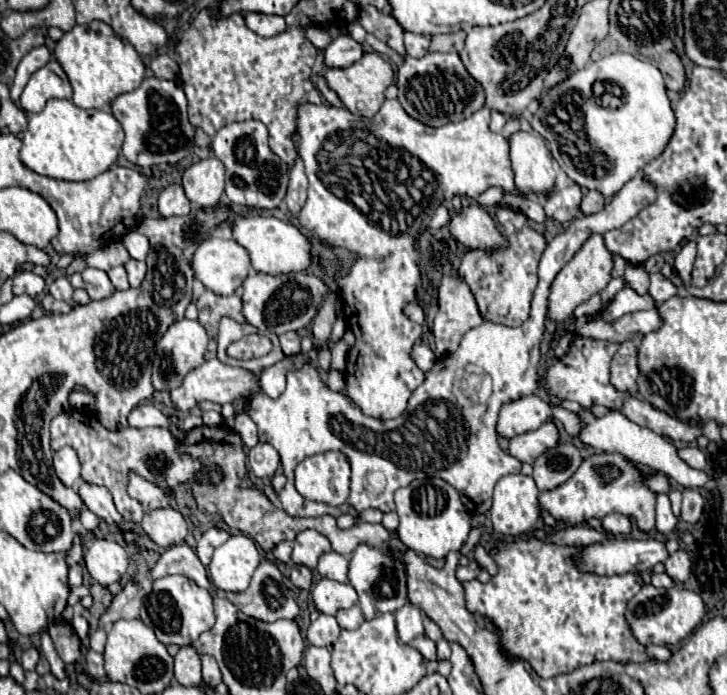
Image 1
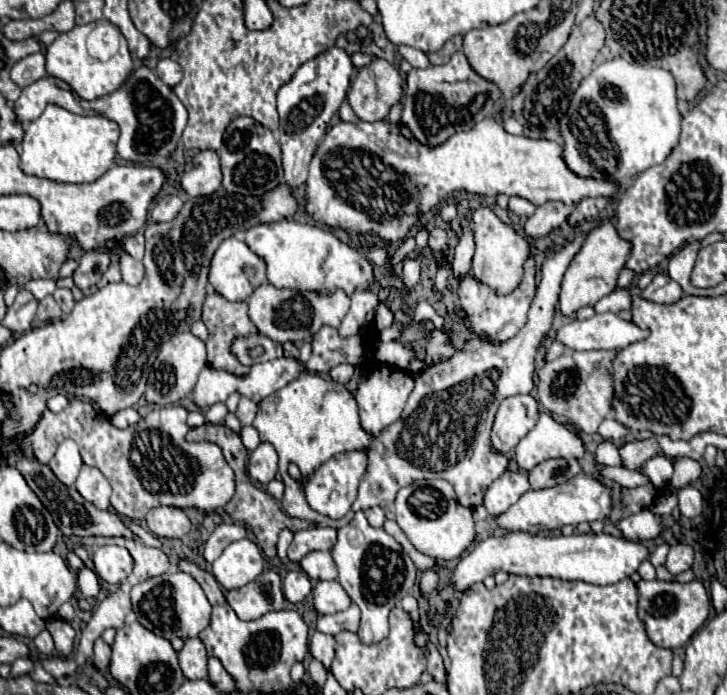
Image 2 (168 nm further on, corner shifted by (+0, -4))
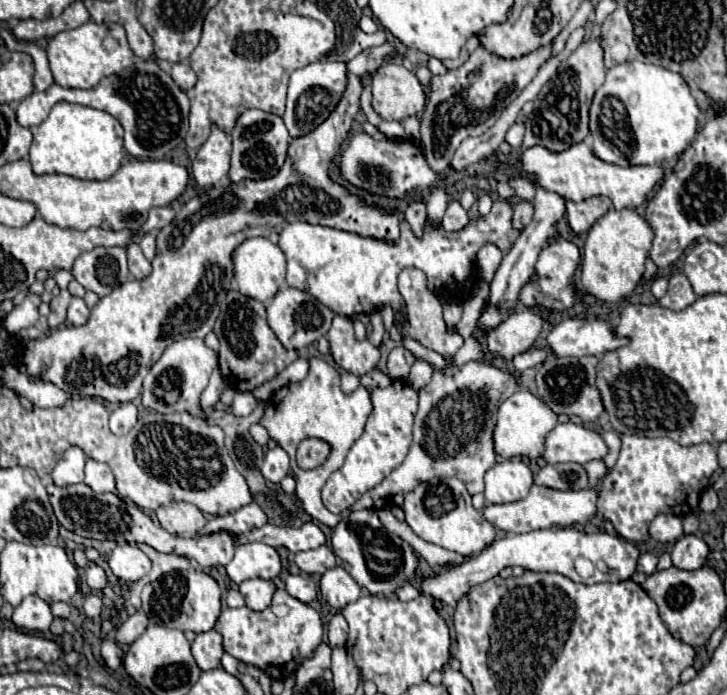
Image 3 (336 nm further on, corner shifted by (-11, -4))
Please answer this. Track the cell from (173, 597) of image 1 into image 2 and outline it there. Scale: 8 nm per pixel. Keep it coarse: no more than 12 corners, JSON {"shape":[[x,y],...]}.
{"shape":[[184,572],[132,588],[134,610],[162,638],[196,638],[210,602]]}

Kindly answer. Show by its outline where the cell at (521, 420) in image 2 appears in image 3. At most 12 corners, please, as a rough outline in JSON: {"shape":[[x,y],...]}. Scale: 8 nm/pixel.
{"shape":[[529,390],[497,410],[501,458],[541,460],[553,410]]}

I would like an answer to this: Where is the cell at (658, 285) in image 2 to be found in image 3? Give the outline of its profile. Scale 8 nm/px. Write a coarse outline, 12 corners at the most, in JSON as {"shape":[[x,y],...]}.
{"shape":[[685,274],[669,278],[669,290],[659,304],[683,310],[697,300]]}

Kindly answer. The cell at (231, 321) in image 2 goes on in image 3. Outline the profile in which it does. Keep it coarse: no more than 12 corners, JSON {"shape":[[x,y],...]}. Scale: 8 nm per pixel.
{"shape":[[227,292],[213,332],[239,392],[289,364],[265,306]]}

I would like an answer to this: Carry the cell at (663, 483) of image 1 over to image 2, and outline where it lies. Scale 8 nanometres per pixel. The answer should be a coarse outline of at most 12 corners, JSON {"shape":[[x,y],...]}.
{"shape":[[604,466],[602,474],[622,488],[646,486],[646,474]]}

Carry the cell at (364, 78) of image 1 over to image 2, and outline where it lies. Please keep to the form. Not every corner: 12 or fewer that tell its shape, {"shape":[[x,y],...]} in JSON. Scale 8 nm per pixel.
{"shape":[[374,58],[346,100],[364,122],[384,120],[402,98],[402,76]]}

